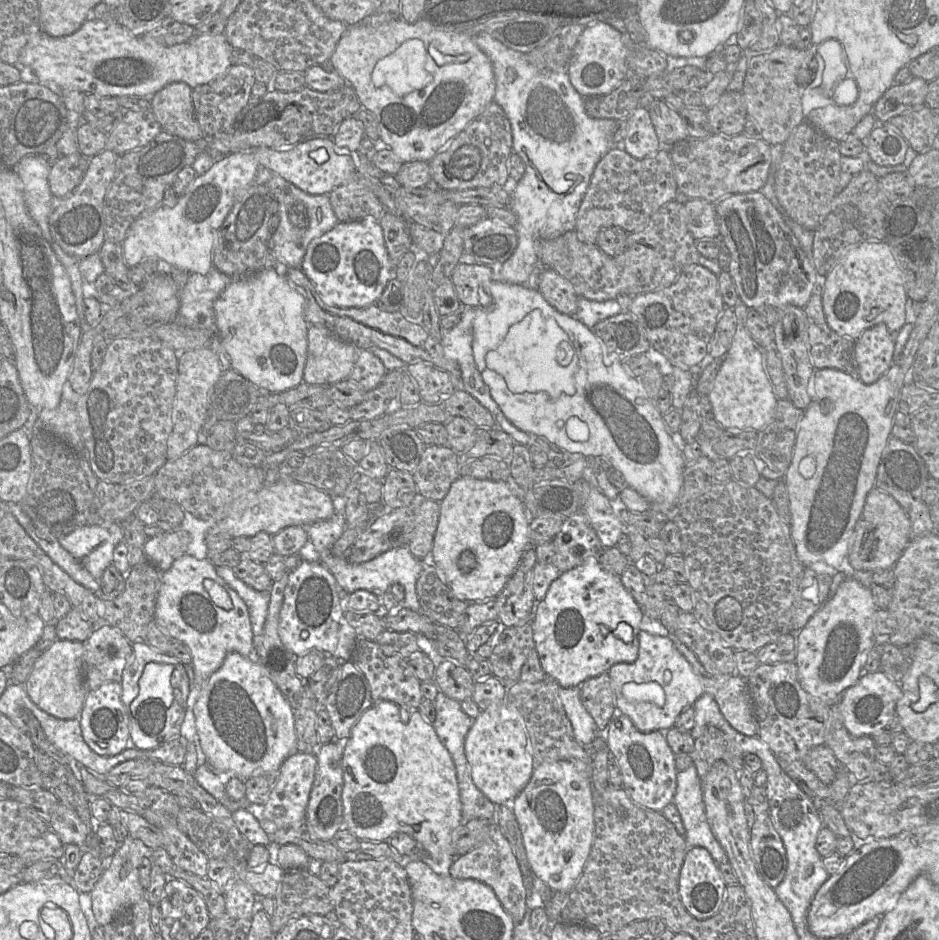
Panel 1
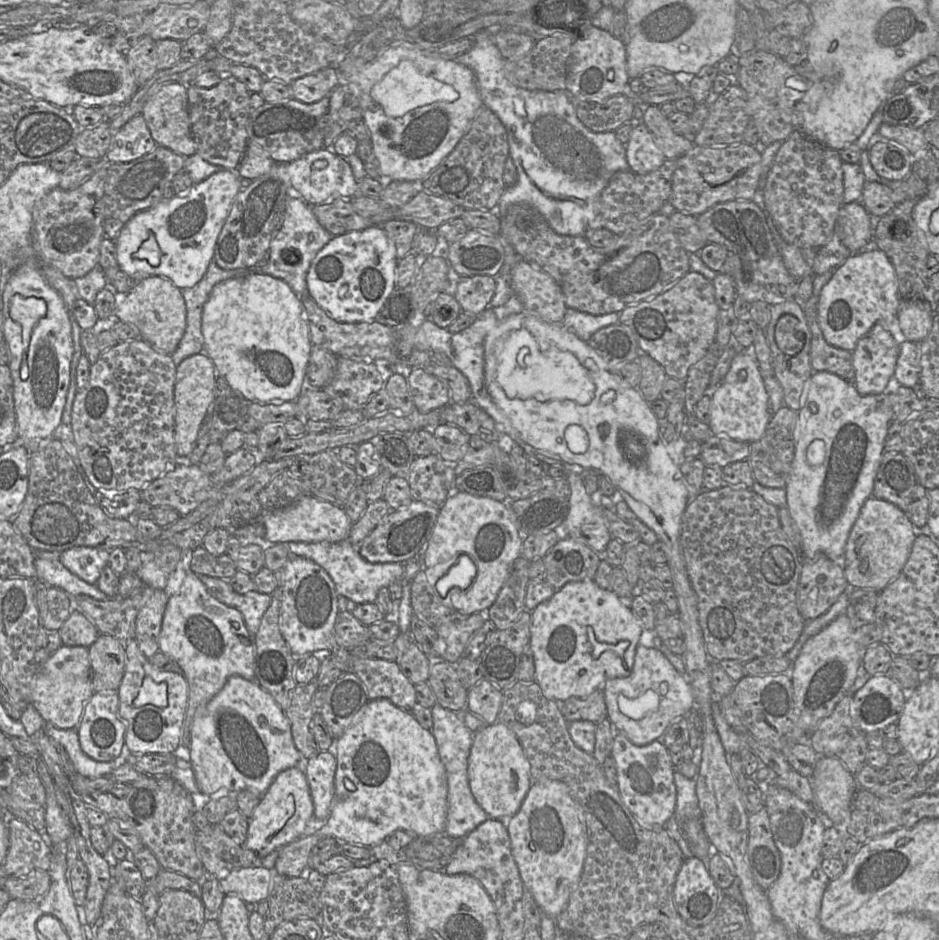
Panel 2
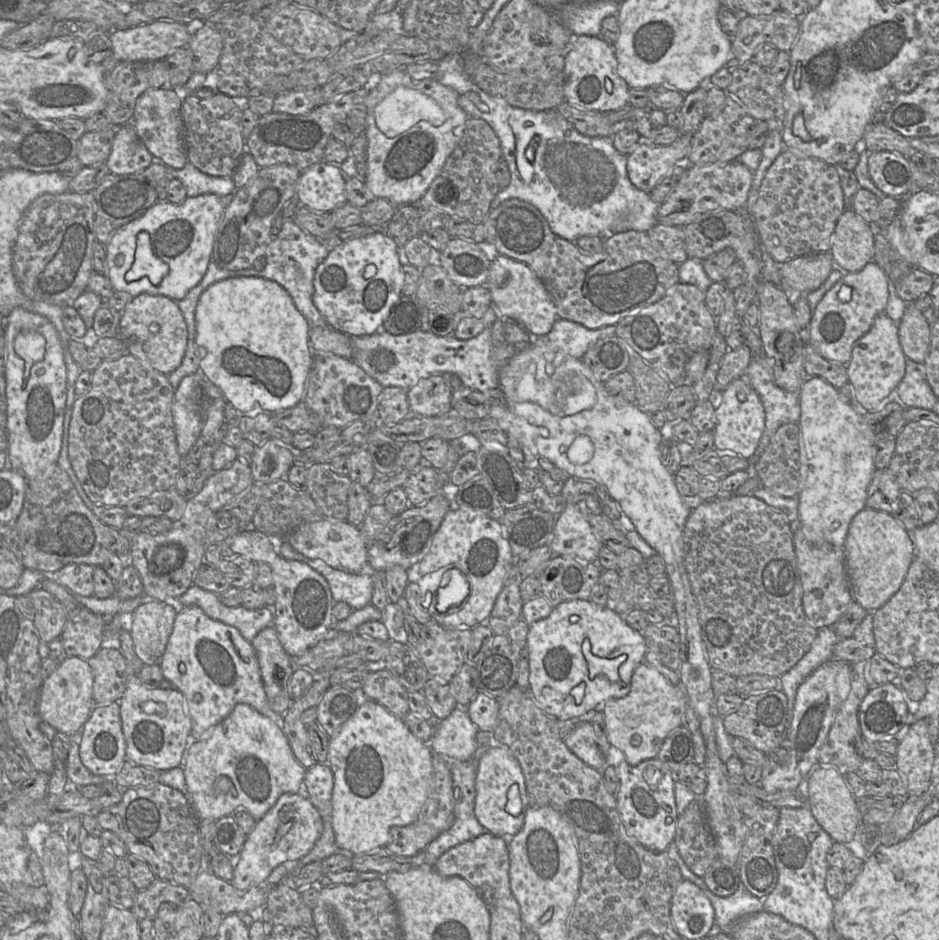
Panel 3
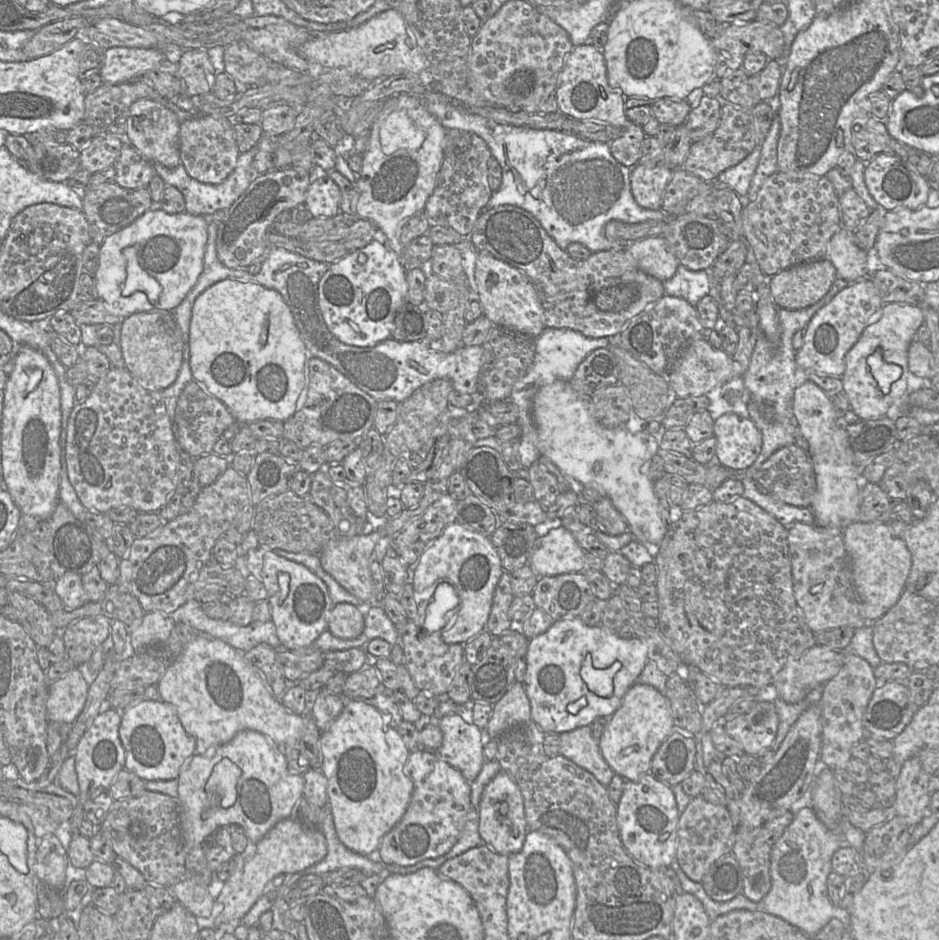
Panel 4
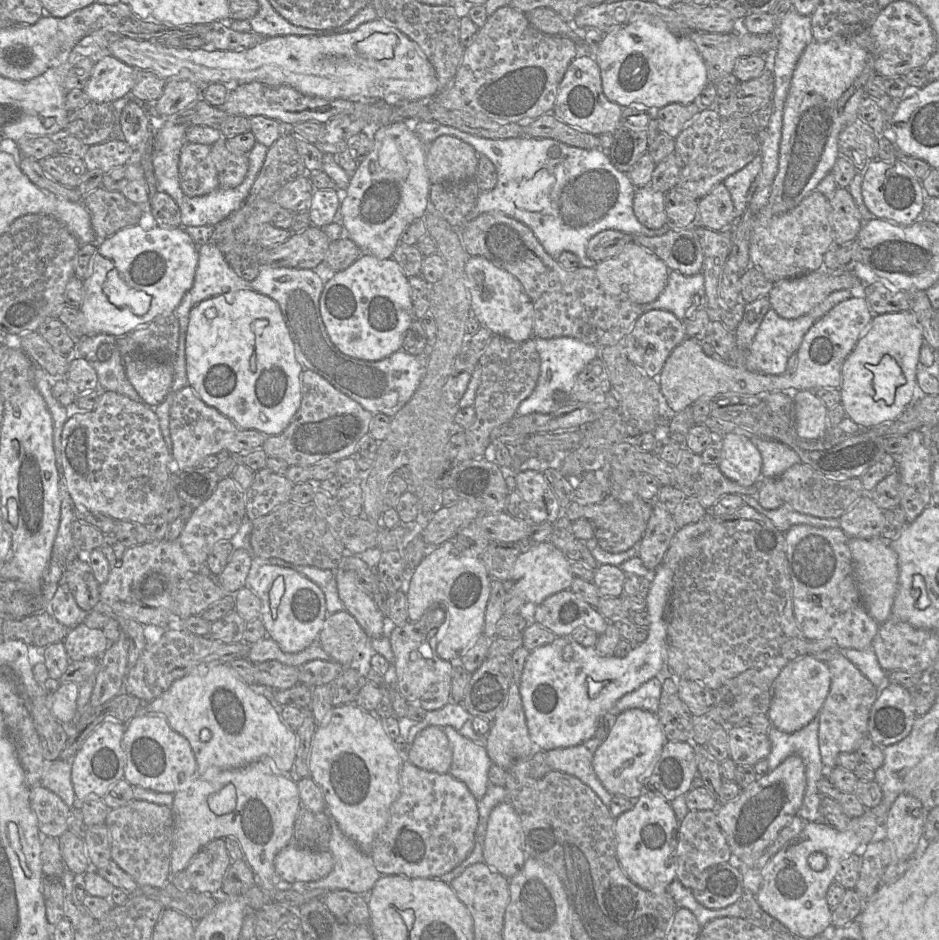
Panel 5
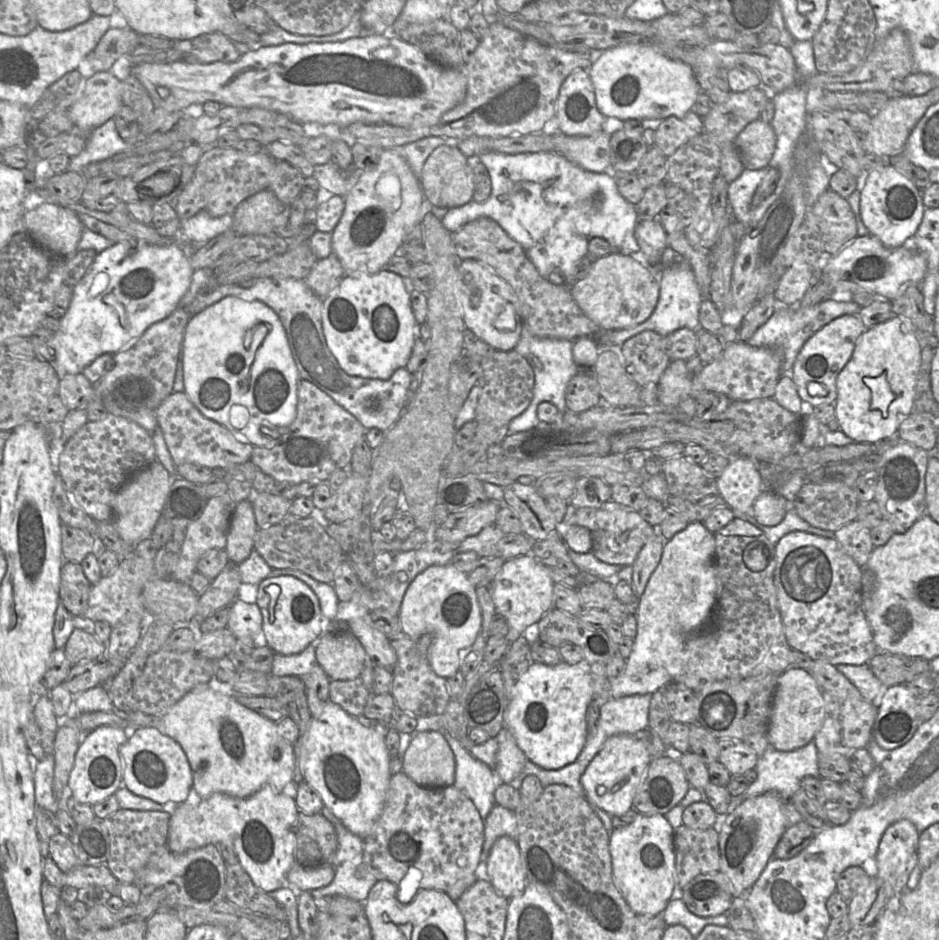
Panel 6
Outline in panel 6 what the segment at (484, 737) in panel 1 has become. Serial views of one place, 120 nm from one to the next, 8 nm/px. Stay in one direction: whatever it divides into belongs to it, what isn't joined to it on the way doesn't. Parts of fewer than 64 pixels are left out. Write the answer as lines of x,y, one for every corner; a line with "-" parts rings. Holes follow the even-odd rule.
499,837
493,844
486,863
486,878
505,898
519,895
527,880
516,840

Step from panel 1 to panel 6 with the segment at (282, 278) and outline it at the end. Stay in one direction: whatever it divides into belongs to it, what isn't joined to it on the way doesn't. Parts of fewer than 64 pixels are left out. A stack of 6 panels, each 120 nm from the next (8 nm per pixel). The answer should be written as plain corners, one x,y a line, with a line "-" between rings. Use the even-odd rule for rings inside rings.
227,296
195,314
185,330
182,364
184,392
195,407
253,447
273,446
295,419
300,376
283,324
276,312
263,302

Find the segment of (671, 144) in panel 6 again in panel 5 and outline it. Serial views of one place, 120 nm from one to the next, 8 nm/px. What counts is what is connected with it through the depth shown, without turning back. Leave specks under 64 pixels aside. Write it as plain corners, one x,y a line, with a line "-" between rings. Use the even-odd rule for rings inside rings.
670,103
659,108
656,119
660,132
676,138
699,111
699,107
695,103
687,105

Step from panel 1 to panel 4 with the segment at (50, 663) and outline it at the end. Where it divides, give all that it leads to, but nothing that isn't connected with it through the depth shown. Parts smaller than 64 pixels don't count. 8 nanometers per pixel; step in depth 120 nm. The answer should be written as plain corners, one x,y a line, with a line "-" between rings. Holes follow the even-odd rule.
75,667
49,685
46,701
50,723
74,723
82,712
89,690
81,667

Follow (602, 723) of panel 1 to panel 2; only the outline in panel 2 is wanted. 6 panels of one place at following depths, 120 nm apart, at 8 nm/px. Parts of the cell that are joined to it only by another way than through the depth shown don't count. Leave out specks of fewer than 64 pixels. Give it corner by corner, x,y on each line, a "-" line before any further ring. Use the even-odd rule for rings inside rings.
603,687
596,689
587,697
571,697
558,704
568,723
586,720
597,724
608,718

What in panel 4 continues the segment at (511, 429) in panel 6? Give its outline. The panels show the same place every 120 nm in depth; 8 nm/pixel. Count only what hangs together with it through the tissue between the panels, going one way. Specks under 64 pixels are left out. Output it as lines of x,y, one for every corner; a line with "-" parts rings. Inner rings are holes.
545,328
535,338
536,349
533,363
527,374
514,384
510,396
505,399
517,405
519,409
517,424
522,429
522,433
537,433
532,417
533,399
537,391
557,380
570,381
580,363
590,353
596,349
608,347
610,343
611,338
590,338
568,328

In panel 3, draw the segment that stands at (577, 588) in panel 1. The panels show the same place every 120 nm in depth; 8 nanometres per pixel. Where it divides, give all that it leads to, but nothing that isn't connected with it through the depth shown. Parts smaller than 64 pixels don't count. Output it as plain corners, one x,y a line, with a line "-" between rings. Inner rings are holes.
569,600
554,607
550,615
538,620
529,626
526,648
529,654
529,694
538,706
549,716
557,720
568,720
580,717
589,711
595,710
599,704
605,703
609,699
625,697
631,687
631,679
636,667
645,660
648,651
646,641
641,632
631,628
624,620
623,616
615,612
608,606
598,606
590,600

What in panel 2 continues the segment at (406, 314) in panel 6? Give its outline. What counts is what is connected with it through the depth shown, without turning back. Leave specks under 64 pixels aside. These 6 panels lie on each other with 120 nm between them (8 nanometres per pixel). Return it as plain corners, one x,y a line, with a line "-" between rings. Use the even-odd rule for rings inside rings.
382,225
336,235
311,262
306,276
307,294
338,322
370,322
397,287
397,264
394,242

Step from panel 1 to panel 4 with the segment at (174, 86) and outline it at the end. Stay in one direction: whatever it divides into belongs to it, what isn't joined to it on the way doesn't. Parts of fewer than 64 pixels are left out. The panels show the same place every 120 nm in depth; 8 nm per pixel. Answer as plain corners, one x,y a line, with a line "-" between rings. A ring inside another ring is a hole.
150,98
138,99
129,108
124,138
148,161
174,168
181,163
178,140
182,116
179,114
180,109
173,101
166,106

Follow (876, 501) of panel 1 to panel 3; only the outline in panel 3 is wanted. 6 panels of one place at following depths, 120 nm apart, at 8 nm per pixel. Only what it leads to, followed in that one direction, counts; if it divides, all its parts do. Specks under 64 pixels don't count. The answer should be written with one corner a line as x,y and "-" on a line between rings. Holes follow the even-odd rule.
865,507
852,519
844,544
851,593
867,612
883,606
901,587
915,557
912,535
891,513

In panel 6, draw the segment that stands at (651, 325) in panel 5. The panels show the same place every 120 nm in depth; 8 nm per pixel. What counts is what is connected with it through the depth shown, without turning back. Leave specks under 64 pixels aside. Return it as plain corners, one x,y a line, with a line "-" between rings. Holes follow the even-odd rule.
646,330
624,342
620,347
625,368
641,387
656,387
670,360
666,353
666,339

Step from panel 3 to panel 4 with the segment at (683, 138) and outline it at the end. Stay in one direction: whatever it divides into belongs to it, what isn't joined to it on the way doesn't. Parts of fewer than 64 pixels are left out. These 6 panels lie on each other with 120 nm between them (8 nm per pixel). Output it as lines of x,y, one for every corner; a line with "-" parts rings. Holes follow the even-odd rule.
637,163
630,171
630,186
636,203
646,209
658,210
671,180
673,170
662,164
647,167

